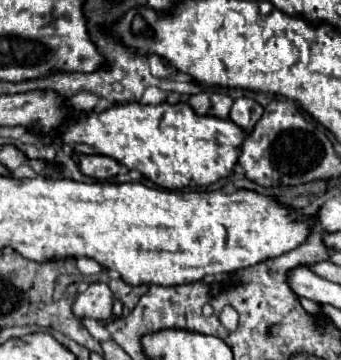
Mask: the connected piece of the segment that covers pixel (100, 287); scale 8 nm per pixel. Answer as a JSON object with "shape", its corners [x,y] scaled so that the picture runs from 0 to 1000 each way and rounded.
{"shape":[[[261,789],[214,839],[214,872],[308,894],[326,883],[331,817],[314,789]]]}

